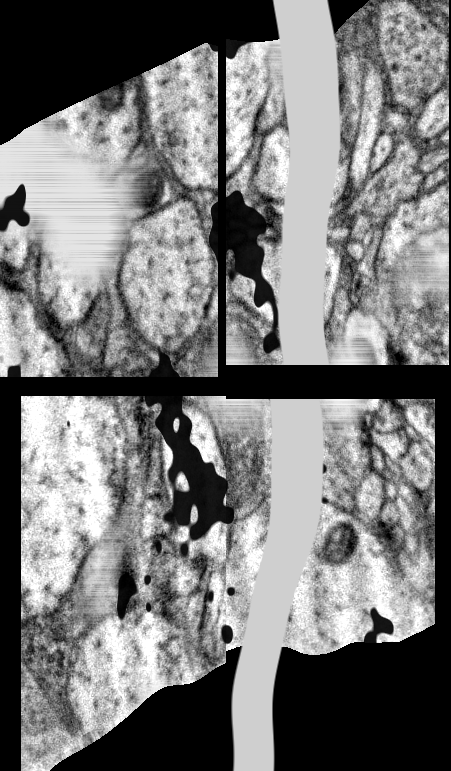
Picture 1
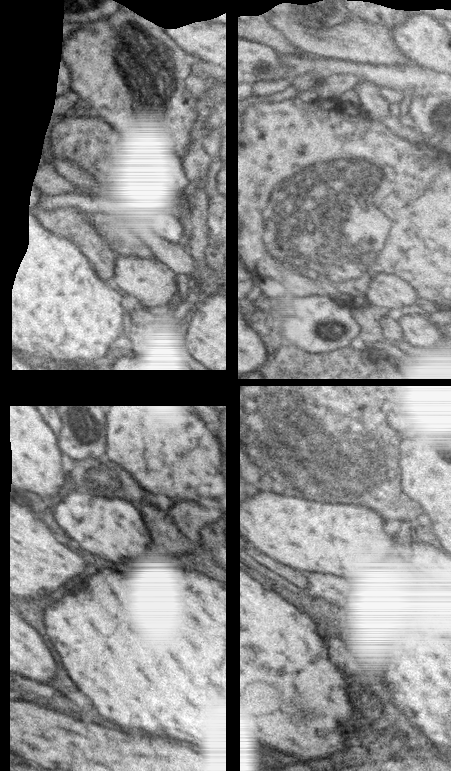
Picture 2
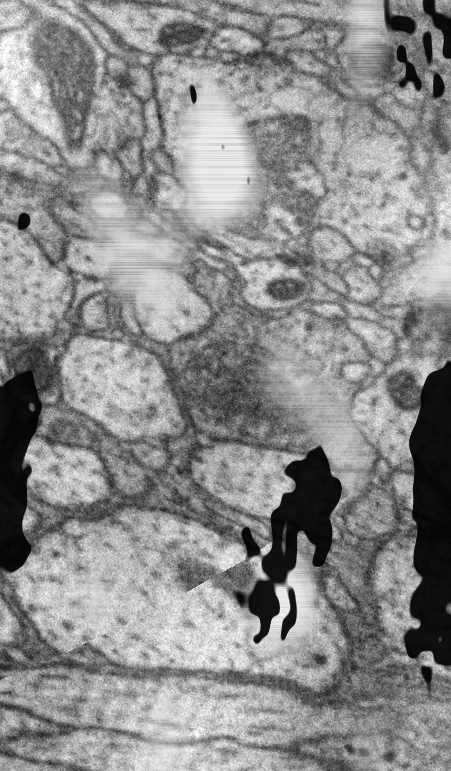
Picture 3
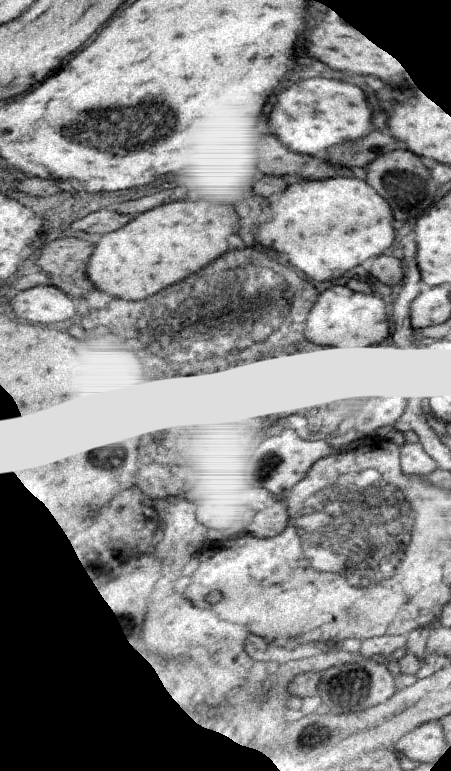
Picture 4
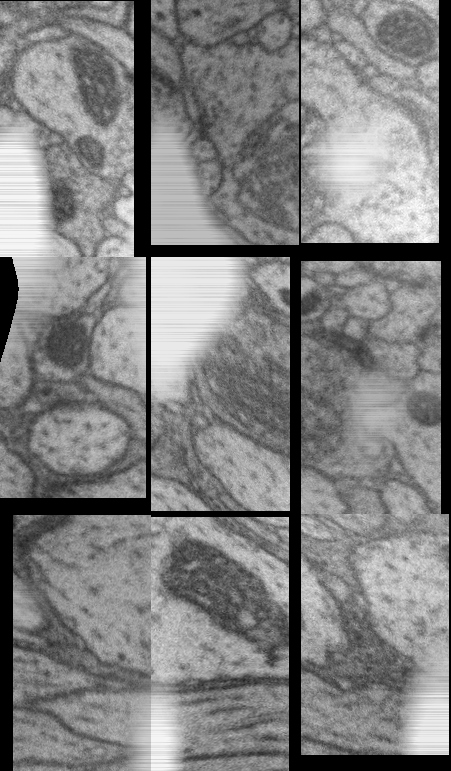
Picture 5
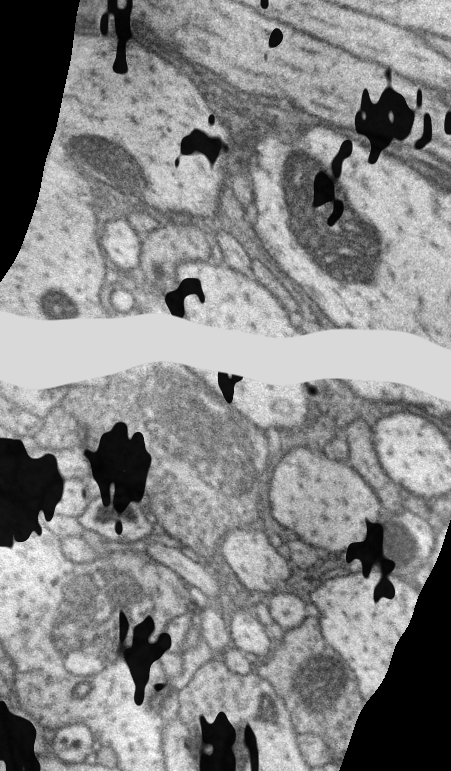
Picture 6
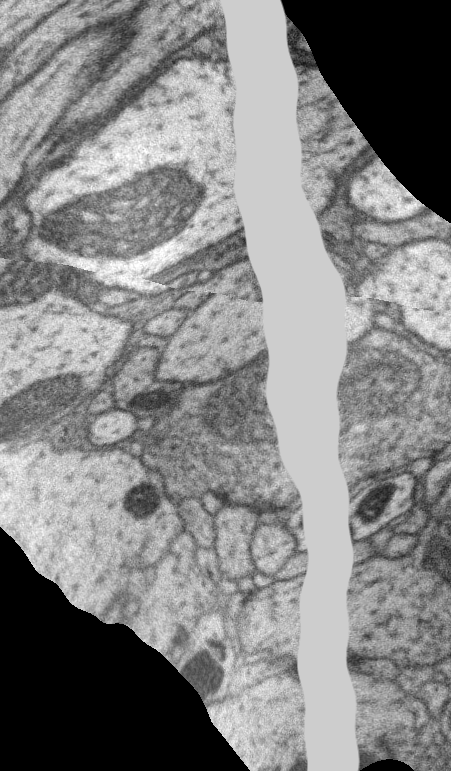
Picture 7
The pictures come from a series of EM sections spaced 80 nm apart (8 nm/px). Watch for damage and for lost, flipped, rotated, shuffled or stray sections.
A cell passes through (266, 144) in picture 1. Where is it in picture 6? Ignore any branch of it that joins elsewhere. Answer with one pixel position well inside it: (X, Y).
(288, 610)

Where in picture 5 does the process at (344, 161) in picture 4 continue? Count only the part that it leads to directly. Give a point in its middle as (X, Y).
(50, 393)

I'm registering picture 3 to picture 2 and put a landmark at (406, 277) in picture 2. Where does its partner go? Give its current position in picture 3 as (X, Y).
(350, 231)

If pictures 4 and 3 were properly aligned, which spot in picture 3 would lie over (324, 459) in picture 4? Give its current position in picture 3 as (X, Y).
(239, 254)

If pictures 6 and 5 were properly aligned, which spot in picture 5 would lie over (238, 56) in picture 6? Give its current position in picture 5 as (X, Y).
(386, 711)

